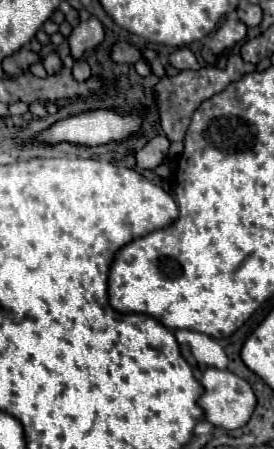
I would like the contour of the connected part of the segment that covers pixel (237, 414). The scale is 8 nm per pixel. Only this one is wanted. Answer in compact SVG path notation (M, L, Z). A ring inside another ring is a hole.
M206 368L206 372L202 374L202 386L204 386L204 394L200 396L198 404L202 406L202 410L206 412L206 420L214 426L222 426L226 430L234 430L244 426L254 408L256 408L256 396L250 388L250 384L242 378L238 378L236 374L232 374L230 370L218 370L218 368Z

